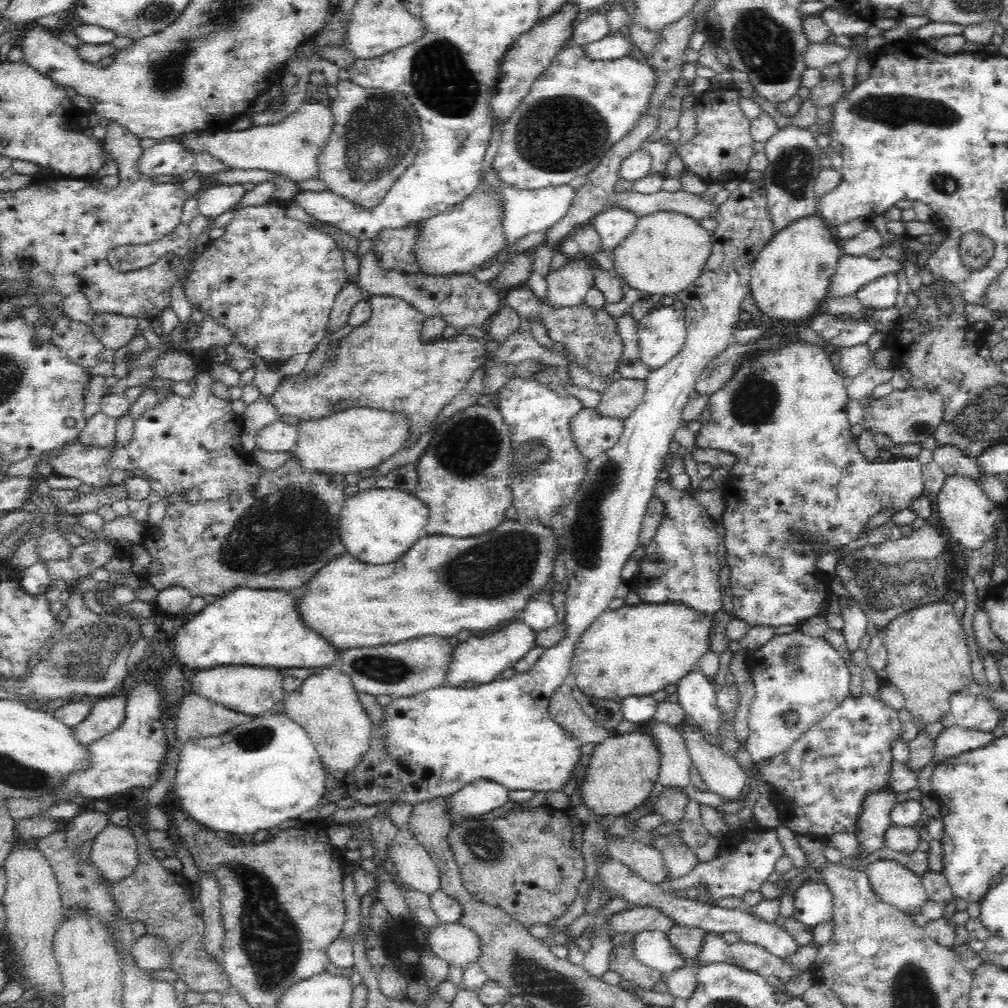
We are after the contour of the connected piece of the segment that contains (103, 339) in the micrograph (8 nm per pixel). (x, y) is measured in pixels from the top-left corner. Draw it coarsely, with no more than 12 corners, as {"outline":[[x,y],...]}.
{"outline":[[95,311],[90,337],[114,352],[138,334],[137,319]]}

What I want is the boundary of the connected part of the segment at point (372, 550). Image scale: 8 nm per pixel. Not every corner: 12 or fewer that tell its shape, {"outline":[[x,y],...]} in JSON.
{"outline":[[384,488],[345,500],[348,554],[388,564],[424,535],[427,508]]}

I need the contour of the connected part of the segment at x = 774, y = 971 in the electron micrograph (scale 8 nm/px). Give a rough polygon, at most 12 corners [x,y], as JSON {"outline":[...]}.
{"outline":[[709,938],[697,958],[732,964],[785,986],[805,971],[788,959],[742,942]]}

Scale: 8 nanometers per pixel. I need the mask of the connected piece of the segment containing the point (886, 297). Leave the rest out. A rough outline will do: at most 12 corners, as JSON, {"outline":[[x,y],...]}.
{"outline":[[897,275],[875,278],[856,290],[863,306],[889,309],[899,294]]}

